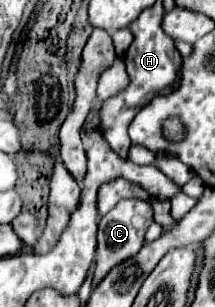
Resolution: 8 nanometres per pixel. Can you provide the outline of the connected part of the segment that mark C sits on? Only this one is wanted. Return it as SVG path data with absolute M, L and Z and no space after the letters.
M125 199L119 201L107 215L101 217L99 221L99 231L97 231L97 265L95 265L95 277L93 281L99 283L103 275L107 275L109 267L115 267L123 259L135 255L143 247L143 235L153 223L153 211L151 205L143 199Z

